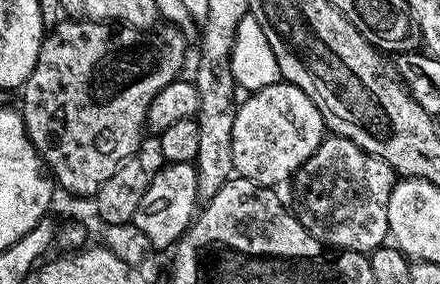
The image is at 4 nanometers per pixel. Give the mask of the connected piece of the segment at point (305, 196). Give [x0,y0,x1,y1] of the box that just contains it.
[291,136,395,256]

